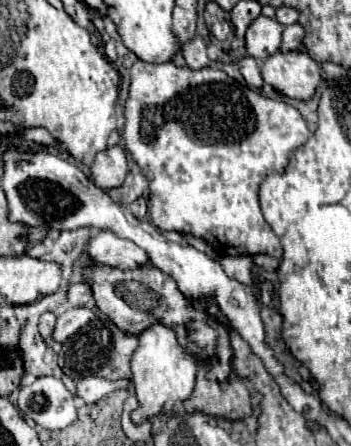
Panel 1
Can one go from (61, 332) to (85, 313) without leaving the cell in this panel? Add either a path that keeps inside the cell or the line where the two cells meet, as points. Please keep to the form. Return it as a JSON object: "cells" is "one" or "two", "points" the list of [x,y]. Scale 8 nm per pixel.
{"cells":"one","points":[[73,325]]}

